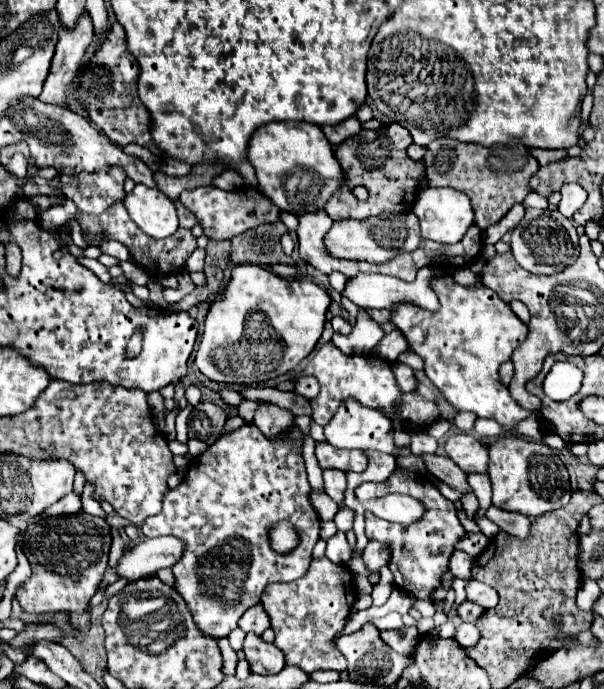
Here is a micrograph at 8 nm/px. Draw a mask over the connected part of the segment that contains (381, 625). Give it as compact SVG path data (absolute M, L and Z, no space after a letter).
M388 614L384 618L371 618L369 623L373 624L378 630L400 629L404 626L400 614Z

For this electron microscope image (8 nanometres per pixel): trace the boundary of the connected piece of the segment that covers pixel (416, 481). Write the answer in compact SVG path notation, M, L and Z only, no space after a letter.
M394 470L394 474L383 483L366 482L356 488L356 496L360 500L370 500L370 498L383 497L390 492L402 492L402 494L412 494L426 506L426 514L420 522L410 524L410 526L400 526L386 522L382 518L376 518L372 512L364 514L366 520L366 536L370 540L378 540L384 546L390 548L390 570L394 574L394 584L414 598L420 600L430 600L432 602L432 592L440 586L442 574L448 570L448 560L454 552L454 544L464 536L464 528L456 516L454 504L440 494L440 490L424 476L416 476L406 470Z

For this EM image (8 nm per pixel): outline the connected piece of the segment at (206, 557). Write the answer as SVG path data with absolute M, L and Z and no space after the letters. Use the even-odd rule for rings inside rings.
M244 424L236 432L222 436L204 454L192 458L182 484L164 494L162 512L150 516L142 524L142 532L148 538L168 534L184 542L184 556L176 566L172 566L176 578L174 590L188 604L196 626L204 632L204 636L212 636L214 640L226 638L238 626L238 620L246 608L260 602L260 596L268 584L292 582L308 570L312 548L320 540L322 520L316 518L316 510L310 500L312 486L306 478L302 446L304 434L296 424L288 428L282 438L266 438L254 424ZM280 520L292 522L302 538L300 546L288 554L276 554L268 542L270 526Z

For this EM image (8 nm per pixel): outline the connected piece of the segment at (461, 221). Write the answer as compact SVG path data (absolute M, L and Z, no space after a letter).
M426 188L418 194L414 204L414 214L420 218L422 238L440 242L440 244L456 244L464 238L464 232L474 224L474 210L466 194L452 188Z

